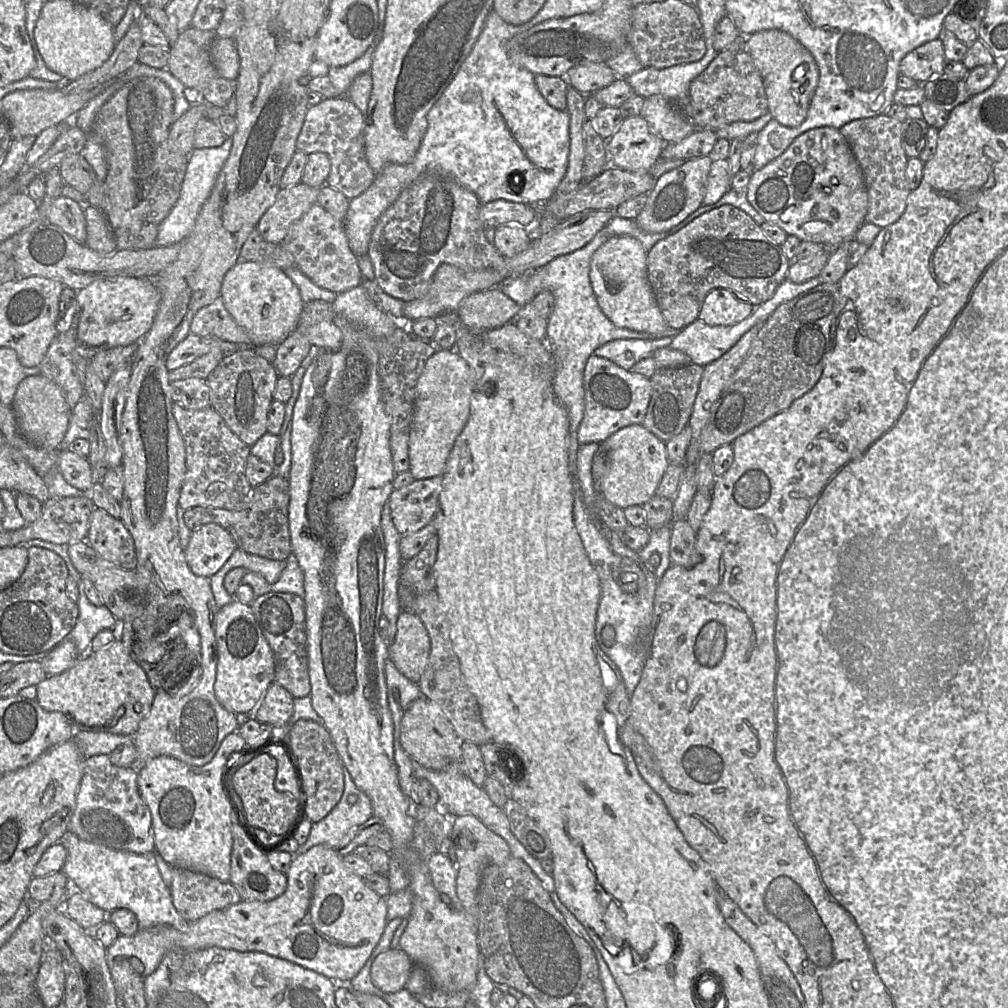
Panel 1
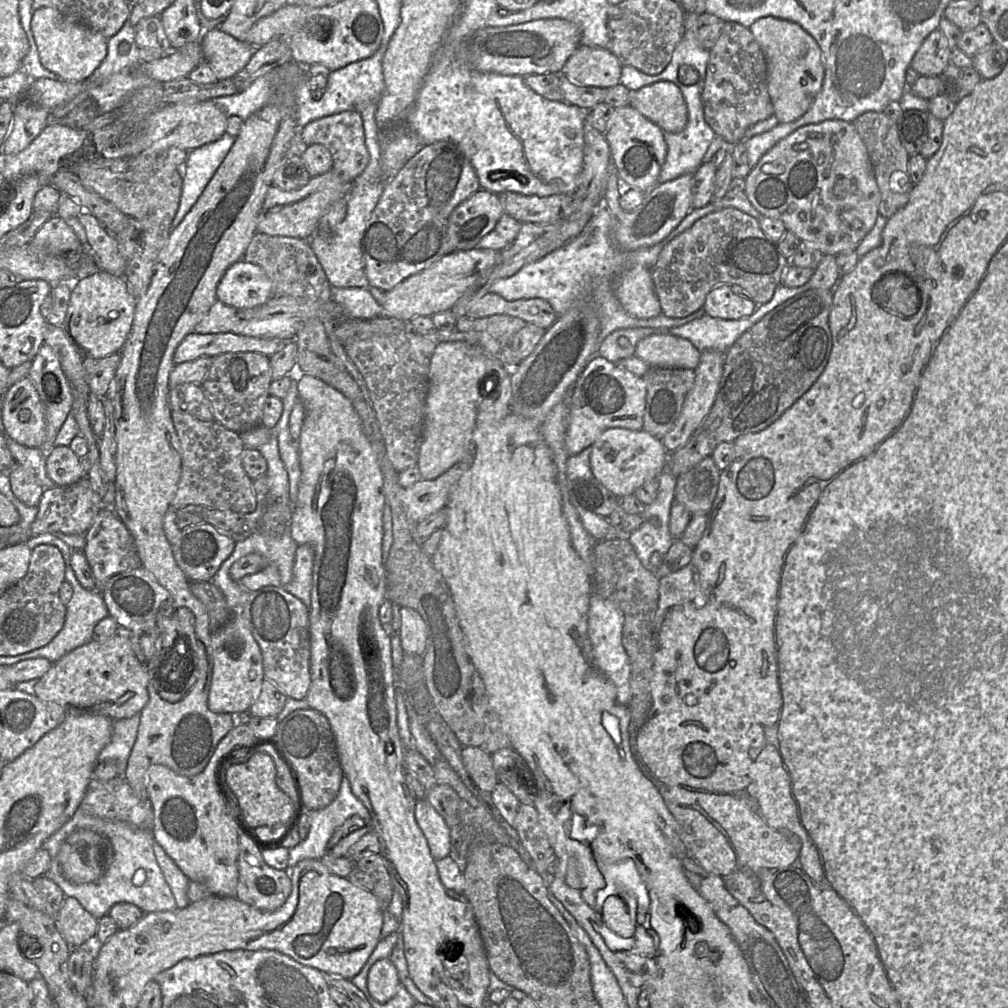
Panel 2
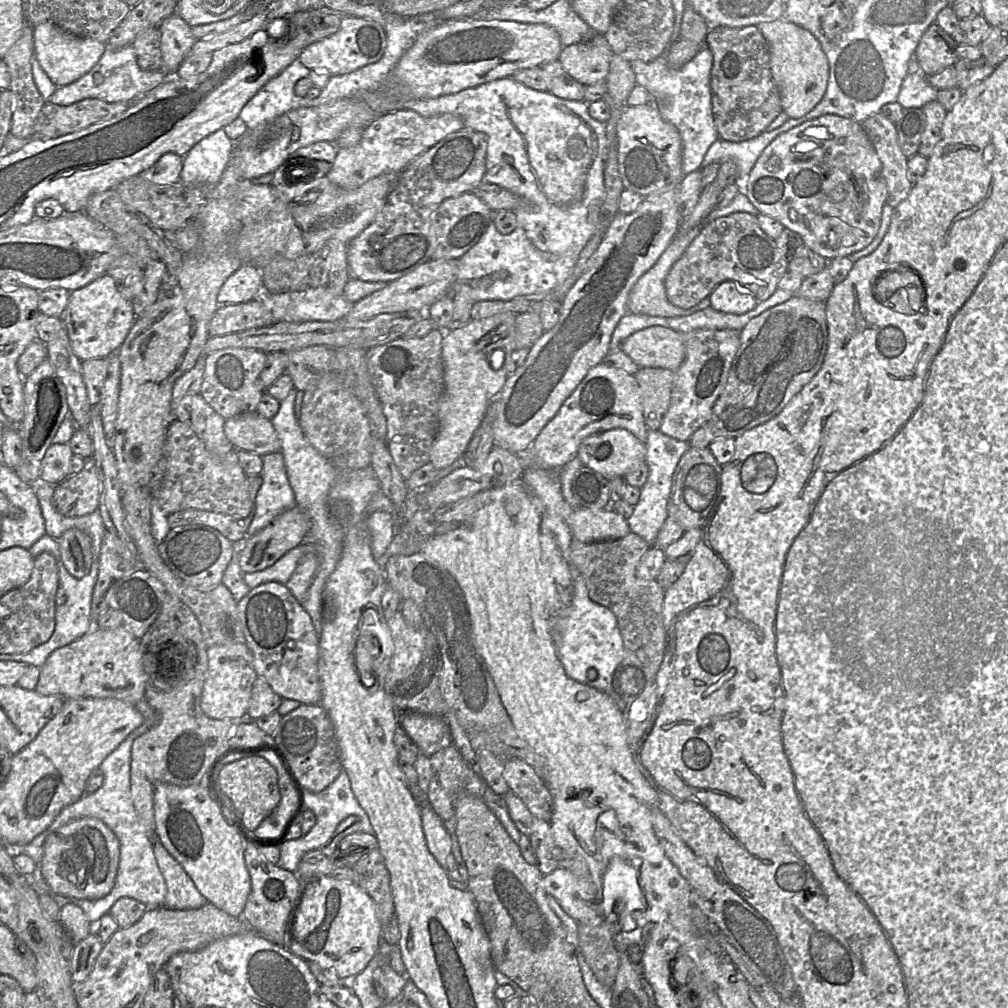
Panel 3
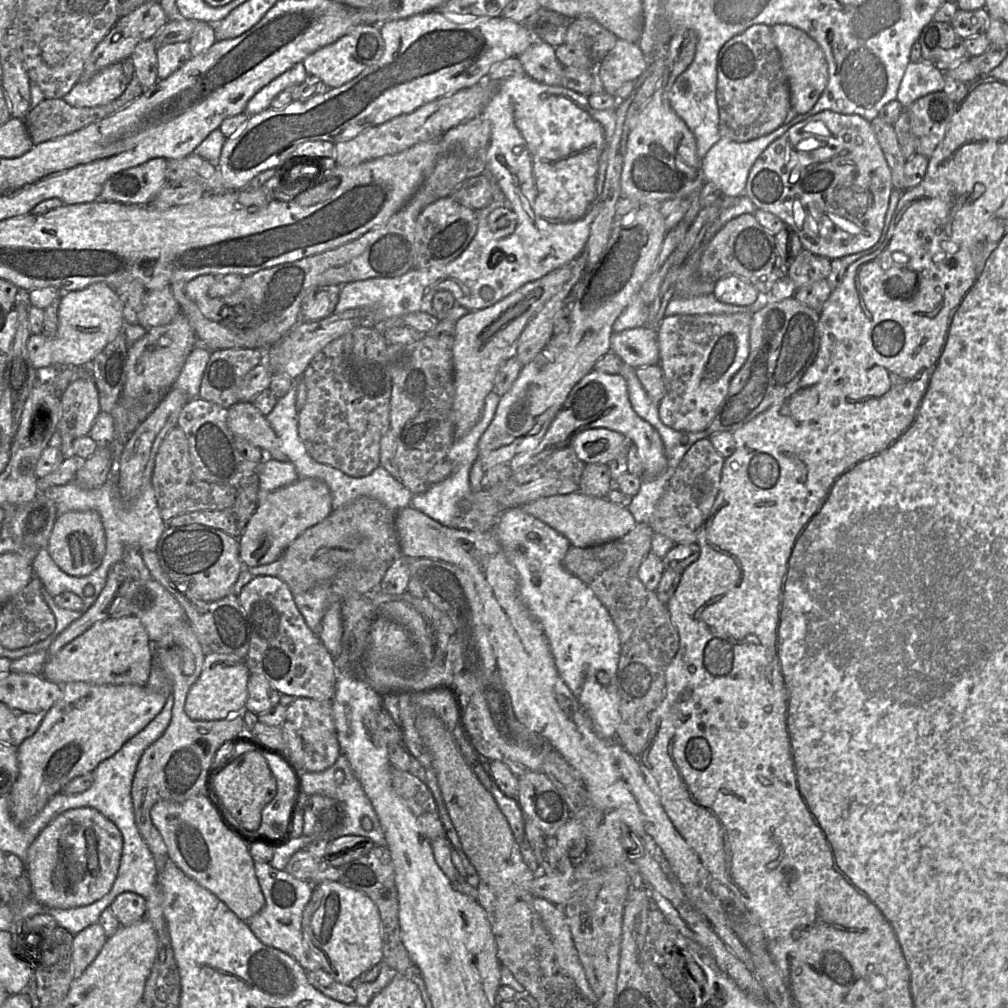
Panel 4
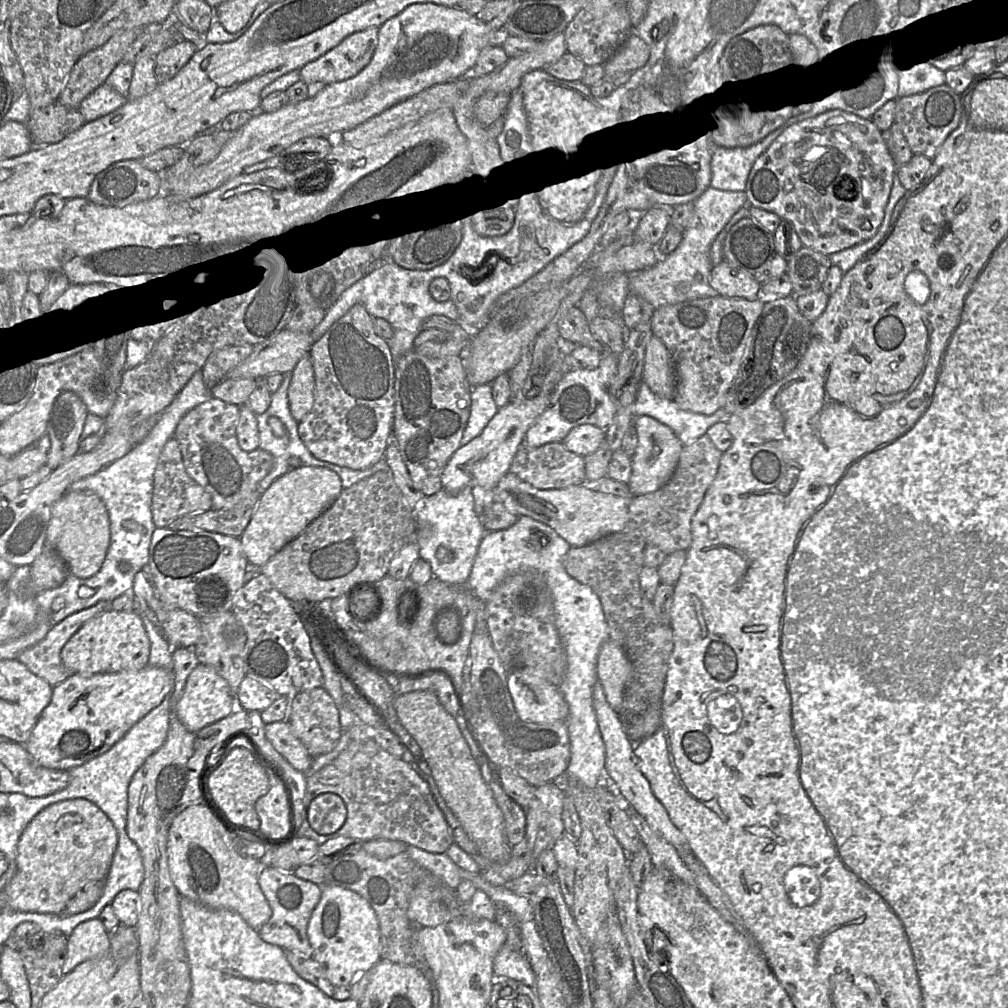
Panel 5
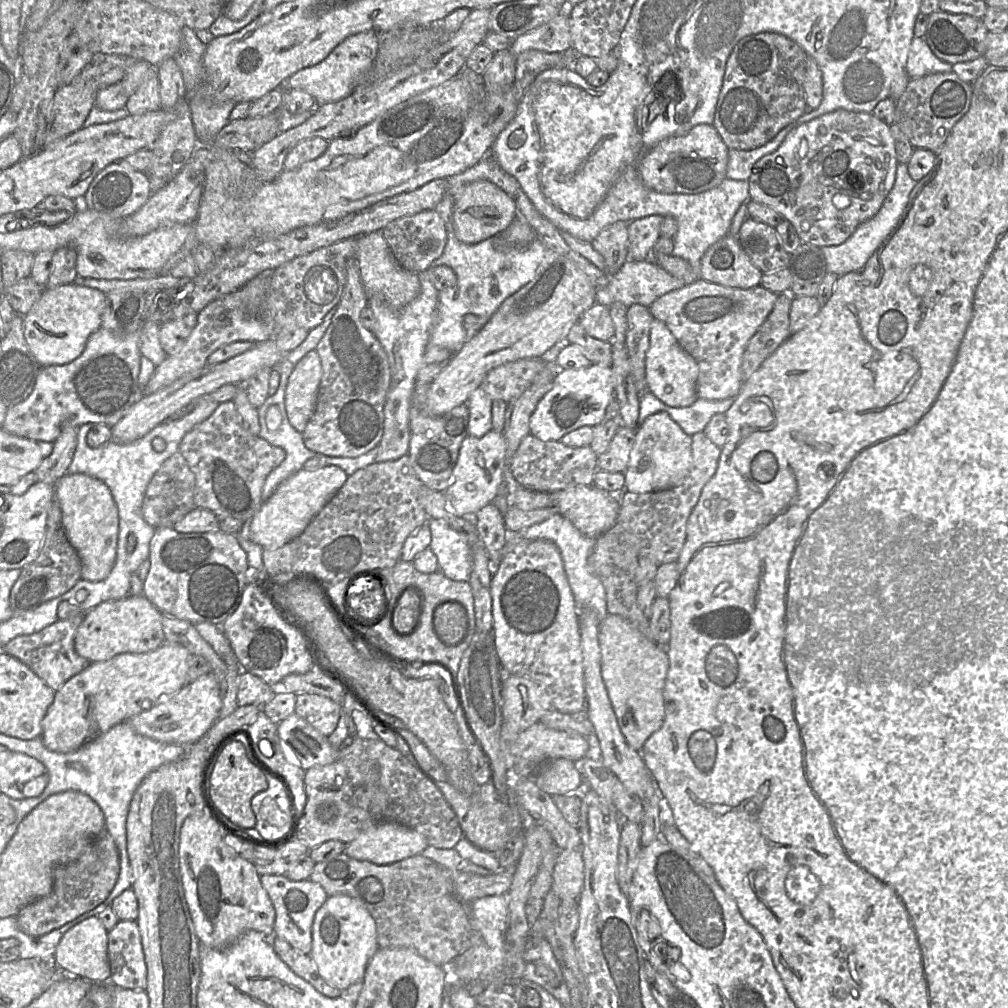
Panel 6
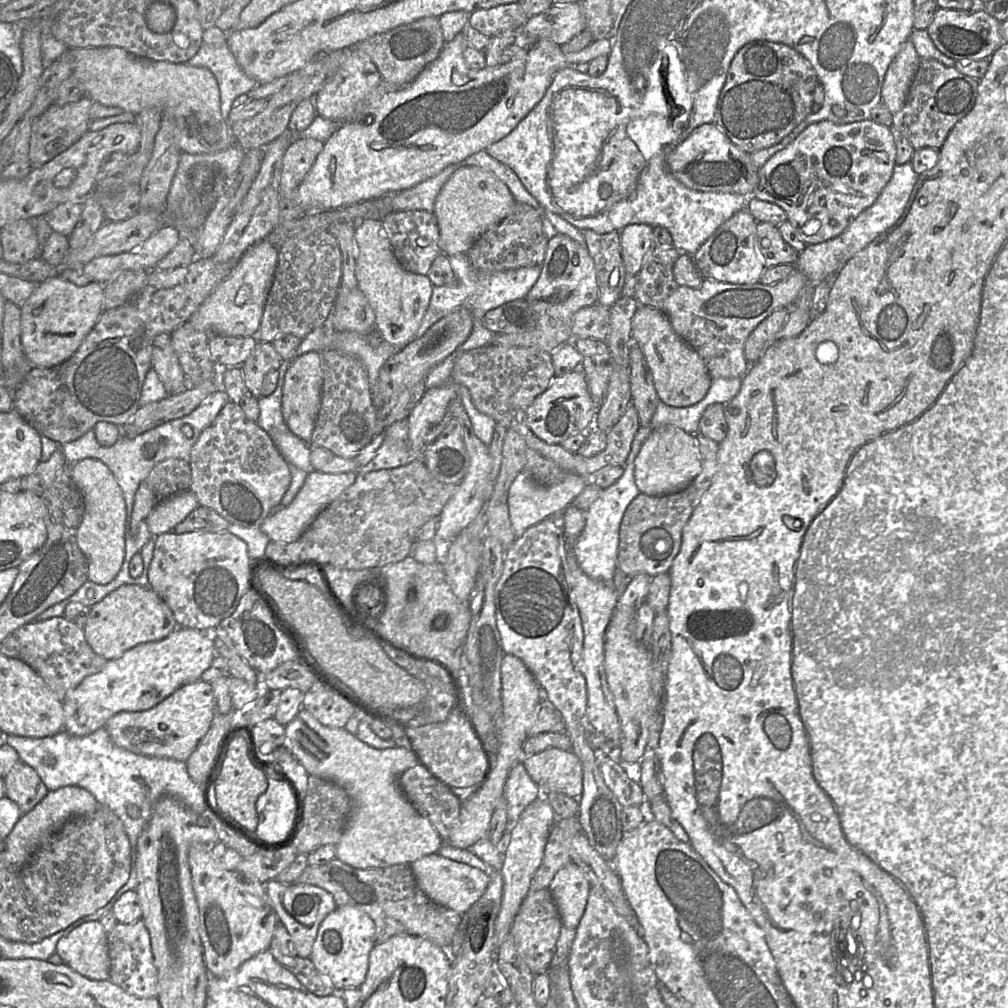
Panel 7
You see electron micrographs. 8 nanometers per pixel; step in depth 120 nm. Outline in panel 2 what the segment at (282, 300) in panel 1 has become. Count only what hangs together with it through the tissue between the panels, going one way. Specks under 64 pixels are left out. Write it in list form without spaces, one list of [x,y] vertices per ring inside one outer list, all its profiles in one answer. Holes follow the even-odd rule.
[[[243,260],[226,270],[216,290],[217,300],[238,309],[262,305],[273,295],[272,282],[264,270]]]

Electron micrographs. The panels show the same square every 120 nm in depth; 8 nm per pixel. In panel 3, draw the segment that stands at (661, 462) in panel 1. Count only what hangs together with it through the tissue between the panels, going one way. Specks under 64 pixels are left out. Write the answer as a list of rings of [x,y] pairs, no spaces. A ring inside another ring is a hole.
[[[614,428],[584,438],[577,457],[584,466],[607,480],[625,477],[645,462],[646,444],[623,428]]]

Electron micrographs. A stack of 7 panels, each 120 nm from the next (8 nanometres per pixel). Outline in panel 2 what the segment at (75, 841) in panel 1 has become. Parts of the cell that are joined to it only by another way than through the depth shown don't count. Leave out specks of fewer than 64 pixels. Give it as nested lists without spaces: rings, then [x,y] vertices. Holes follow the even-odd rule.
[[[79,805],[73,816],[48,839],[46,839],[41,849],[48,851],[51,862],[48,869],[48,878],[54,881],[63,891],[65,897],[76,898],[81,906],[96,919],[107,915],[109,910],[117,903],[127,902],[139,907],[145,914],[151,912],[173,911],[175,909],[186,908],[190,901],[187,896],[190,880],[179,869],[175,862],[166,854],[164,849],[156,840],[153,840],[151,830],[139,829],[129,823],[99,818],[85,812]],[[87,829],[107,838],[113,847],[113,860],[105,873],[95,882],[86,884],[75,884],[67,880],[61,873],[58,852],[63,841],[75,830]]]

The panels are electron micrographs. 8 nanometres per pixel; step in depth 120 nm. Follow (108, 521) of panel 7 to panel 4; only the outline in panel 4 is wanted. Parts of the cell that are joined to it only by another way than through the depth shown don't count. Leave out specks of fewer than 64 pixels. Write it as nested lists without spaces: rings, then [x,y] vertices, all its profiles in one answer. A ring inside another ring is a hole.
[[[70,511],[59,514],[48,539],[47,549],[54,562],[68,575],[87,576],[97,569],[106,550],[105,530],[94,511]]]

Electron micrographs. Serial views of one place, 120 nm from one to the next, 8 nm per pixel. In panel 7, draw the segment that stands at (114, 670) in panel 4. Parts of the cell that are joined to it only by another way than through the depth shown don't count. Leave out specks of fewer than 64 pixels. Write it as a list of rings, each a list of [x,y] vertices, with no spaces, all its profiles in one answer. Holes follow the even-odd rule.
[[[125,584],[90,607],[83,632],[92,650],[108,661],[141,643],[164,639],[177,627],[169,606],[150,587]]]

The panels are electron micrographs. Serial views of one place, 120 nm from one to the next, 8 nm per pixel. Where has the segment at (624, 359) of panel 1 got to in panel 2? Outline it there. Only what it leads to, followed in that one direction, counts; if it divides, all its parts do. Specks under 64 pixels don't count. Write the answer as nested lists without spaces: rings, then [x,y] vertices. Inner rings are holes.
[[[625,328],[611,332],[601,341],[598,355],[612,363],[635,355],[637,343],[642,339],[654,334],[668,333],[667,328]]]

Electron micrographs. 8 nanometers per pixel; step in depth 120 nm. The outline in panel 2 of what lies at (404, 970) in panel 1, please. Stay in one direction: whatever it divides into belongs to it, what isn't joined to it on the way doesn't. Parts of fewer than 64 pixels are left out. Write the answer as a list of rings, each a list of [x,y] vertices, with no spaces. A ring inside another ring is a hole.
[[[390,958],[378,960],[369,970],[368,991],[381,1004],[396,996],[400,983],[397,969]]]

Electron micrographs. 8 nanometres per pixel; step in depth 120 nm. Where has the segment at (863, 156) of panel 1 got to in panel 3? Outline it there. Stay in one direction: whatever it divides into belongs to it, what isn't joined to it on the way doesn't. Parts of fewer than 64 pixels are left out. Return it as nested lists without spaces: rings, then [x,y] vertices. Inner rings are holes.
[[[881,113],[868,117],[861,123],[861,125],[871,141],[881,162],[881,177],[885,181],[888,190],[886,203],[895,208],[901,201],[906,199],[913,186],[908,178],[908,159],[902,152],[898,143],[896,126]]]

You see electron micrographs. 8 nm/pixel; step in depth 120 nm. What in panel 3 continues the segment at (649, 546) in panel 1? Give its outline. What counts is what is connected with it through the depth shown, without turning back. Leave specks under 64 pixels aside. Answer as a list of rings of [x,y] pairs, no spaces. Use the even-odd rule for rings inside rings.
[[[648,428],[645,462],[648,466],[649,474],[647,481],[640,488],[639,500],[627,521],[630,532],[641,536],[651,546],[655,544],[658,533],[668,518],[668,503],[673,484],[673,475],[680,459],[689,447],[688,441],[672,438],[663,434],[660,429],[652,430]]]

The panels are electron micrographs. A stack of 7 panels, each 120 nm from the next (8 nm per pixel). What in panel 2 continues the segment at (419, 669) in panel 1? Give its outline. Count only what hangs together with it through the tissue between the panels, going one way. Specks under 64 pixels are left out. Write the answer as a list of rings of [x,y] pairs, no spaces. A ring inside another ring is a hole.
[[[402,606],[400,614],[400,641],[405,654],[422,656],[426,650],[427,627],[421,615],[413,608]]]

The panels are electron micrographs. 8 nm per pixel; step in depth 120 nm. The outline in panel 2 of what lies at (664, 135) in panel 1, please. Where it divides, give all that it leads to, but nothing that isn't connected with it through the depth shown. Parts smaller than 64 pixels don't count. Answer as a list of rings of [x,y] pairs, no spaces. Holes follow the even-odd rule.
[[[660,81],[644,86],[631,94],[631,105],[663,132],[679,133],[688,121],[688,110],[680,89],[672,82]]]

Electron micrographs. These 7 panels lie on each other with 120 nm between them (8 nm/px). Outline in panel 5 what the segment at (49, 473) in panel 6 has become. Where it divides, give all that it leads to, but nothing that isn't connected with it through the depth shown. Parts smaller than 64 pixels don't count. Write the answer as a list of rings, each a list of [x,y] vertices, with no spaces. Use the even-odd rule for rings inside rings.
[[[66,391],[56,399],[47,426],[51,447],[46,466],[50,469],[57,469],[79,453],[80,438],[88,414],[86,405],[72,391]]]

